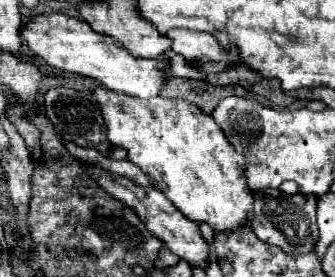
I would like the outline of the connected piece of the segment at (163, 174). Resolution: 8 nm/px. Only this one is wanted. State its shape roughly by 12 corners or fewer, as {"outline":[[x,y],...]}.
{"outline":[[92,96],[186,218],[248,224],[246,156],[180,98]]}

